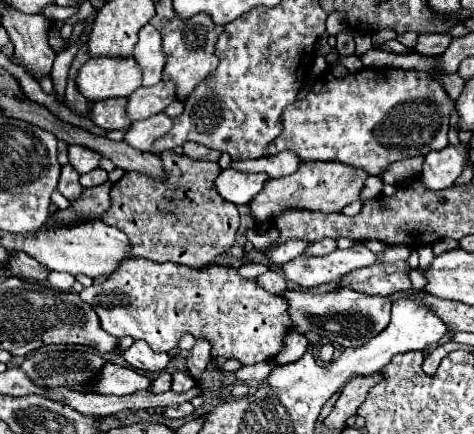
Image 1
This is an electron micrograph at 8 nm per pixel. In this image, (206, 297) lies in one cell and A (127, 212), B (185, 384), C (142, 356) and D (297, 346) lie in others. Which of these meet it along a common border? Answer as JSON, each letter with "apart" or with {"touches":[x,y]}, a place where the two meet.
{"A":{"touches":[172,263]},"B":"apart","C":{"touches":[150,346]},"D":{"touches":[280,346]}}

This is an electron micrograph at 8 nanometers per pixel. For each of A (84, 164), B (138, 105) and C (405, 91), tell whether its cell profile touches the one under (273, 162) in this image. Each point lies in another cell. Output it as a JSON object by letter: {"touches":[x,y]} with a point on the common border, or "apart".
{"A":"apart","B":"apart","C":{"touches":[286,150]}}

